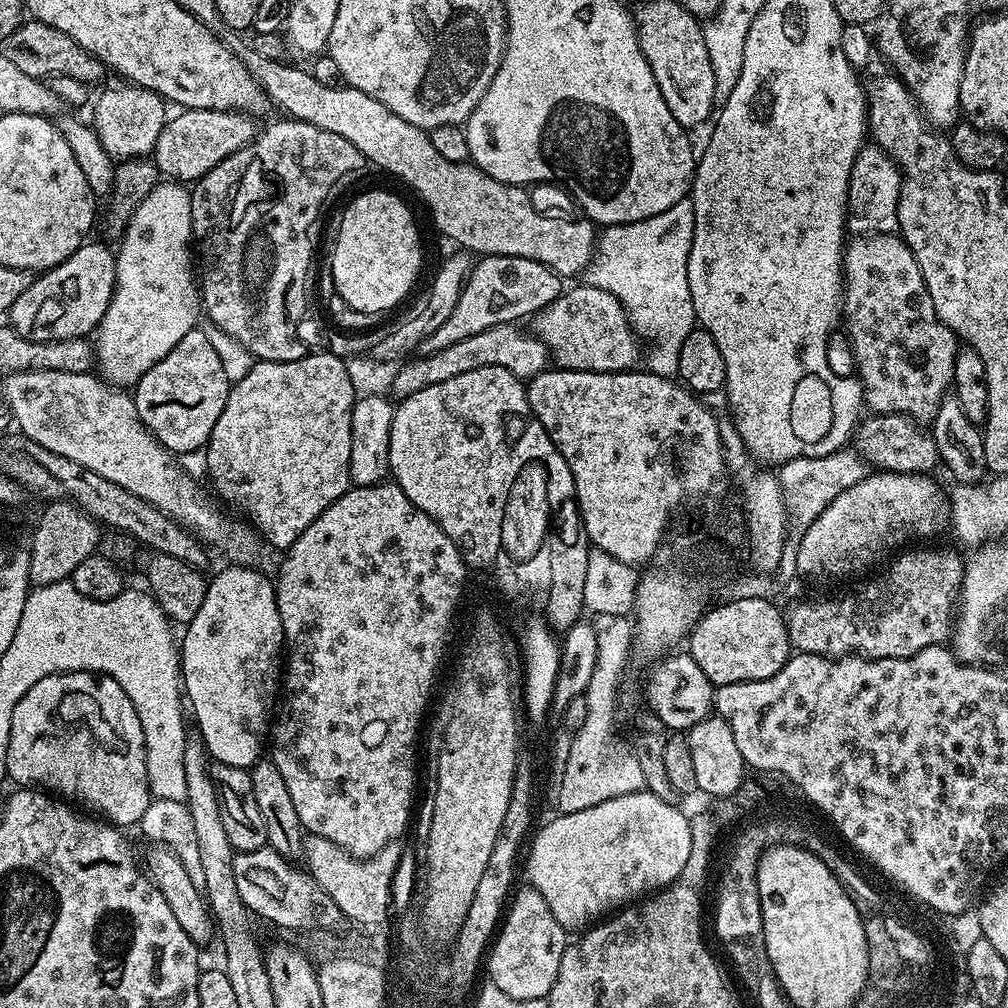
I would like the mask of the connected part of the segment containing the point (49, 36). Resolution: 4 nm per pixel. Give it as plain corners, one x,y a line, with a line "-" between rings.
29,19
21,23
14,34
2,41
2,53
14,66
18,66
18,70
32,77
65,76
78,78
78,82
95,86
106,75
106,69
98,57
91,56
70,34
54,26
46,26
41,20

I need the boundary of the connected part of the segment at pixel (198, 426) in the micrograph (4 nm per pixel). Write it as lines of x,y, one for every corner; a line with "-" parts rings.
203,330
188,332
170,354
166,354
134,386
136,409
142,422
169,452
192,452
195,448
203,449
207,445
210,434
214,430
214,422
218,422
218,414
226,406
226,398
230,394
230,382
226,378
226,370
222,370
222,361
214,346
210,346
210,338
206,338

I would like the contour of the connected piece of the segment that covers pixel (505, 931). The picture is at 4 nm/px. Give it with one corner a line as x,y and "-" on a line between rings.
531,886
523,887
517,887
511,893
502,923
487,949
487,979
498,990
502,990
502,994
510,994
510,998
515,1000
542,1000
547,997
549,990
554,986
554,978
558,976
558,962
566,947
566,929
558,922
558,918
554,918
554,914
550,914
550,906
546,906
546,900
538,894
538,890

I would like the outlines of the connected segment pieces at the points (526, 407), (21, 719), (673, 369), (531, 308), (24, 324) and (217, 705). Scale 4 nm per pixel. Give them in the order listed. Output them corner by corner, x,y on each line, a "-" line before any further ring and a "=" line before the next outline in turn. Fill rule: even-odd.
482,366
478,370
466,370
466,374
458,374
454,378
446,378
446,382
438,382
434,386
426,386
414,394
403,397
395,405
390,426
390,446
388,447
388,467
391,479
406,494
406,498
417,502
423,496
432,496
427,507
430,512
440,512
440,516
448,516
448,524
452,524
452,516
460,516
460,510
474,503
472,496
484,497
486,494
510,494
516,484
528,472
538,470
543,485
542,490
560,504
555,516
556,532
564,532
568,528
568,536
560,536
552,548
560,548
564,556
560,556
560,572
556,572
556,588
552,588
552,613
547,622
553,629
567,630
581,619
580,611
585,611
583,590
585,589
587,558
590,541
584,532
580,519
580,509
576,507
576,485
574,476
570,474
568,460
554,446
546,430
532,413
529,393
525,385
510,370
502,366
=
56,672
42,678
42,682
34,682
22,694
22,702
14,706
14,718
10,718
6,766
7,779
17,780
17,785
39,786
69,801
77,800
72,802
93,808
88,810
113,826
139,825
146,806
154,799
148,788
142,722
134,710
134,702
130,702
126,690
114,678
95,672
=
691,199
674,202
670,210
654,214
645,220
629,224
610,224
599,233
595,251
586,269
587,283
593,288
610,294
627,313
632,331
641,341
653,340
660,344
648,356
647,371
658,376
675,377
678,373
678,358
682,342
697,327
696,311
690,294
688,281
688,259
690,246
694,242
694,206
=
485,255
475,261
468,279
464,281
464,288
460,292
456,309
452,311
452,317
438,326
438,330
434,330
430,338
424,340
423,351
437,352
487,328
520,322
523,316
535,317
537,312
546,305
553,304
560,296
560,283
562,277
555,270
532,258
=
85,242
70,258
57,266
41,271
33,279
32,285
18,298
10,309
11,323
21,333
34,340
69,340
71,336
87,337
100,325
100,319
106,314
108,304
112,301
112,289
116,287
116,257
113,249
104,244
=
235,562
229,563
229,568
224,568
221,570
220,573
217,574
216,577
211,577
208,580
208,589
206,590
206,598
202,602
202,610
198,610
198,614
194,614
194,618
191,622
189,622
186,626
186,631
188,632
184,636
184,645
183,642
179,645
178,648
178,661
179,661
179,671
182,673
182,692
183,695
186,697
187,703
188,700
192,703
192,712
196,715
196,724
200,727
200,732
198,732
199,739
204,741
205,749
215,763
218,764
225,764
226,766
238,766
239,768
247,768
251,769
252,765
256,763
257,760
261,759
262,753
260,752
263,750
265,751
266,748
266,733
269,731
270,728
270,719
268,720
268,715
272,712
272,703
276,700
276,692
278,696
278,689
281,687
282,684
282,649
285,647
284,642
284,631
282,630
282,622
280,621
280,615
278,614
278,602
276,601
276,590
271,579
266,580
262,573
255,572
257,569
252,566
245,566
242,564
238,564

